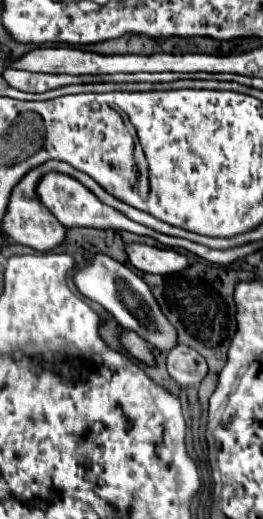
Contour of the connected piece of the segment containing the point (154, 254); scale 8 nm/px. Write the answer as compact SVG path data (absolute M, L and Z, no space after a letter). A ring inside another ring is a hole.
M129 243L125 245L125 253L129 263L145 273L179 273L189 265L189 259L173 249L159 249L151 245L141 245L141 243Z

